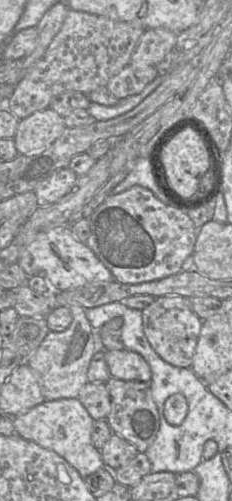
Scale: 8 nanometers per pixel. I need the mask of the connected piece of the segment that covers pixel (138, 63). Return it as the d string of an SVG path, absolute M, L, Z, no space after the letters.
M145 29L133 50L130 64L135 67L156 66L177 41L177 34L164 29Z

